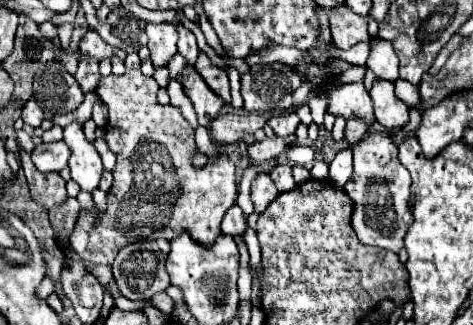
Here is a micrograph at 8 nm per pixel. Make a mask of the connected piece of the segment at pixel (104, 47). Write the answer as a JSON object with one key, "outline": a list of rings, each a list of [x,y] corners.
{"outline":[[[89,29],[85,35],[83,35],[83,39],[81,39],[81,43],[79,43],[79,51],[81,53],[87,53],[89,57],[95,57],[95,59],[103,59],[103,57],[111,57],[111,55],[117,55],[117,57],[121,57],[121,59],[125,59],[125,55],[127,53],[123,53],[119,47],[109,47],[109,43],[105,43],[101,37],[99,37],[99,33],[97,31],[93,31],[93,29]]]}

